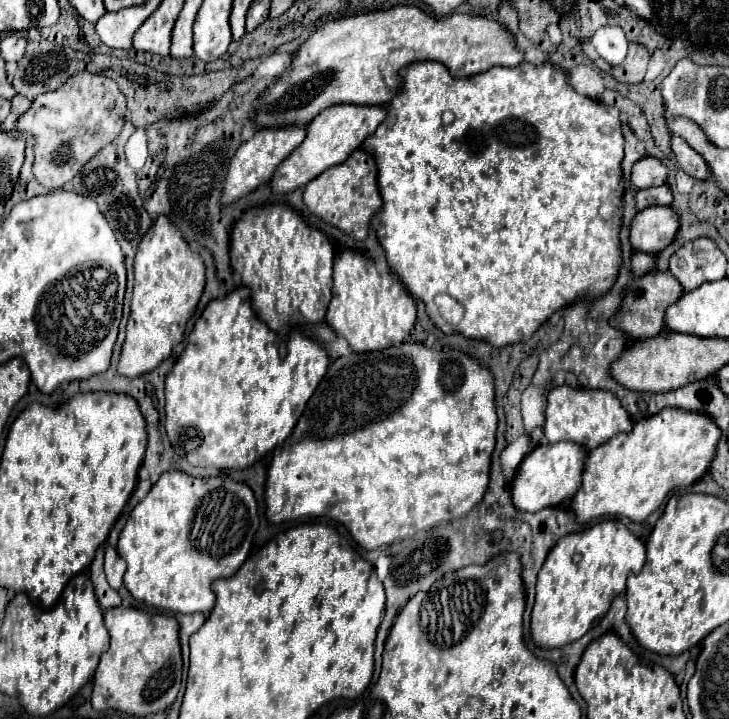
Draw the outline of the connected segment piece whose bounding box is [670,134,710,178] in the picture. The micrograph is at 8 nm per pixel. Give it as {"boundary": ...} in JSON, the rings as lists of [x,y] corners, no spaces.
{"boundary":[[[672,134],[672,140],[670,140],[670,148],[676,156],[676,162],[682,170],[686,170],[692,178],[708,178],[710,176],[710,170],[704,162],[704,158],[688,146],[688,142],[682,138],[682,136],[676,136]]]}

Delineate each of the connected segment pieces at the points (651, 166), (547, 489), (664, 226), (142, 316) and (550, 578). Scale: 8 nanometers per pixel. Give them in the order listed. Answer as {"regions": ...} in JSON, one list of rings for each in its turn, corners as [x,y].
{"regions":[[[[644,156],[632,166],[630,180],[640,190],[640,188],[650,188],[650,186],[664,184],[666,176],[668,176],[668,168],[658,158]]],[[[572,442],[536,446],[524,458],[524,462],[520,464],[512,480],[512,486],[510,486],[512,504],[524,512],[538,512],[542,508],[558,506],[564,500],[570,500],[574,492],[580,488],[584,458],[586,458],[586,452],[578,444],[572,444]]],[[[652,206],[640,210],[630,224],[630,244],[634,250],[658,254],[678,232],[678,216],[670,206]]],[[[166,216],[146,232],[134,258],[134,288],[130,300],[130,316],[126,324],[126,340],[118,362],[118,374],[136,378],[152,372],[166,360],[174,346],[182,342],[186,324],[196,310],[204,290],[204,262],[190,250],[176,226]]],[[[604,520],[560,538],[538,572],[536,602],[530,620],[534,644],[540,648],[560,648],[580,640],[606,616],[612,600],[626,590],[626,578],[638,574],[644,560],[644,544],[618,520]]]]}

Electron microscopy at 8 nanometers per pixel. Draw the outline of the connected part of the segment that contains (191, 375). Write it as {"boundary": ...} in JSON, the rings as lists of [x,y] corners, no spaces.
{"boundary":[[[246,286],[236,288],[224,298],[212,300],[194,324],[178,362],[166,376],[166,432],[174,452],[202,468],[242,470],[252,466],[271,454],[274,448],[284,445],[326,368],[328,354],[324,346],[298,330],[292,330],[290,340],[284,342],[280,334],[272,332],[268,324],[256,316]]]}

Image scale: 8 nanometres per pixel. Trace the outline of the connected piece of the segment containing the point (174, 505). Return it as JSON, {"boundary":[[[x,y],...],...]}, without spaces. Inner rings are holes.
{"boundary":[[[180,470],[164,472],[146,498],[136,504],[124,530],[120,532],[118,554],[128,566],[124,586],[136,600],[152,608],[182,614],[202,612],[208,616],[216,604],[216,594],[210,584],[218,578],[230,578],[244,564],[250,554],[256,528],[258,504],[246,484],[220,476],[196,478]]]}

